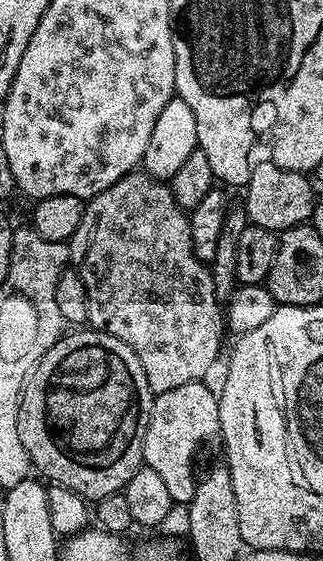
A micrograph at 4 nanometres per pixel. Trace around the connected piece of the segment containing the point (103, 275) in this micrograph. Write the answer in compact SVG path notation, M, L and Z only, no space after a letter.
M135 170L129 172L120 182L108 186L100 194L96 194L86 204L84 218L80 218L80 226L76 226L76 234L68 242L70 245L70 264L80 274L84 282L84 290L88 294L88 324L93 331L107 332L116 338L120 338L140 358L140 366L144 366L144 374L148 378L148 386L151 392L167 392L176 390L176 386L184 386L184 382L202 380L205 372L218 360L218 351L222 348L222 332L224 333L224 316L220 311L220 301L214 293L214 283L209 267L203 261L196 258L192 246L192 234L190 233L190 217L183 209L179 208L176 198L172 194L169 183L155 180L146 175L145 171Z

